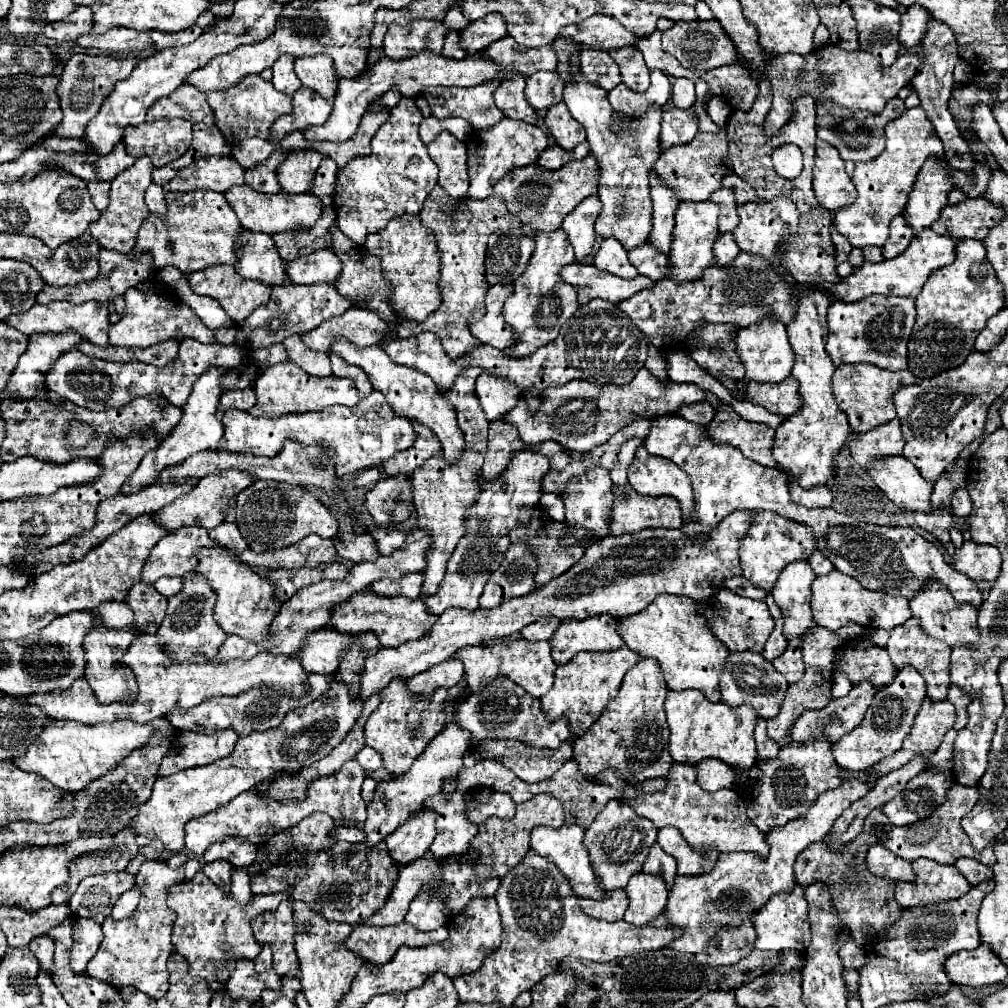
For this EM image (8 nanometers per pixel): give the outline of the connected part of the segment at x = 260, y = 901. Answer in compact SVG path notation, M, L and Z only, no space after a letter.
M200 871L194 881L178 883L170 889L168 905L178 915L172 931L174 949L186 957L190 975L208 981L210 991L222 991L236 963L240 959L254 959L262 949L260 943L254 939L252 921L266 911L274 911L282 901L288 899L288 891L280 891L270 895L252 895L252 901L242 905L234 899L232 893L224 893L222 887L208 881Z

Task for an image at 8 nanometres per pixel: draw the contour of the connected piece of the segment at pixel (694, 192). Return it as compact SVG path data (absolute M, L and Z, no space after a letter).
M724 131L720 135L702 135L696 143L674 145L660 153L656 165L656 173L666 181L668 187L676 191L680 201L704 201L712 191L720 189L720 179L732 173L732 165L728 165L728 145L724 141Z

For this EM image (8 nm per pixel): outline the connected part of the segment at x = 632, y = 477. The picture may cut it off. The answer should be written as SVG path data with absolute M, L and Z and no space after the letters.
M644 446L638 448L634 457L634 461L628 465L628 483L642 495L672 495L680 501L682 505L682 513L684 513L684 521L692 521L692 489L690 489L690 481L688 475L678 469L670 459L664 457L656 457L650 455Z

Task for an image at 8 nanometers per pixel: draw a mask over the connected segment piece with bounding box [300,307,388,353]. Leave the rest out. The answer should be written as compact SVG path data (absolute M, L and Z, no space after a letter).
M350 307L344 315L332 317L332 321L324 321L324 325L302 333L300 339L308 349L328 353L338 339L348 339L356 347L378 345L384 329L388 329L388 325L374 311Z

